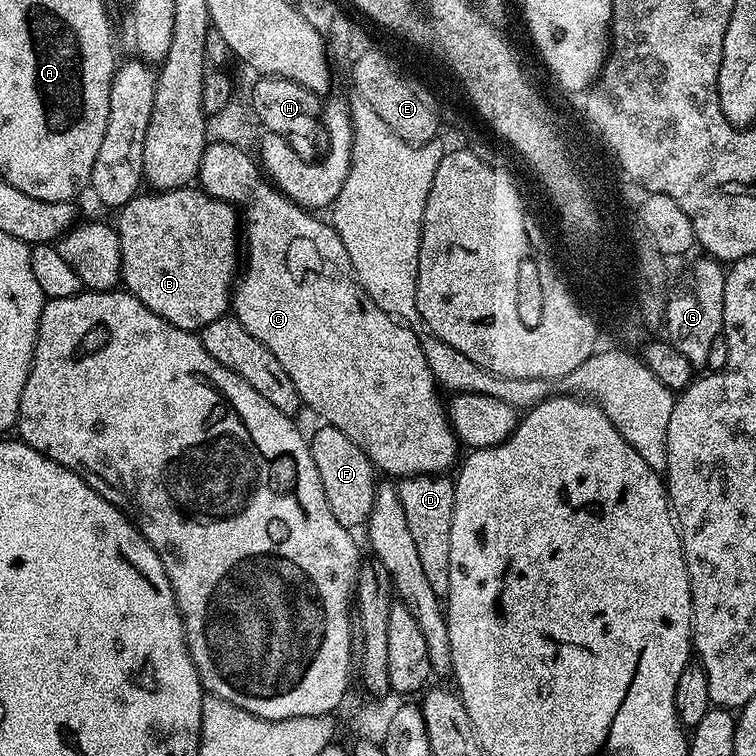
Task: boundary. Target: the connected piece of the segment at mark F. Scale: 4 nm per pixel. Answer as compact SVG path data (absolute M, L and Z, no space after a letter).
M321 423L320 429L310 436L310 447L314 466L318 466L318 478L322 478L322 490L326 494L326 502L330 506L330 514L346 529L367 525L368 516L374 507L374 494L378 483L378 472L372 459L366 455L342 430L332 424Z

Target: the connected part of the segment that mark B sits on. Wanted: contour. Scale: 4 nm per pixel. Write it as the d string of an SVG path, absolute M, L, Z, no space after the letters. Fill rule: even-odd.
M192 186L156 190L151 194L153 196L137 194L118 212L122 250L120 278L123 287L134 298L138 298L142 306L149 308L166 322L187 332L199 333L200 329L214 322L214 318L229 311L234 285L238 279L236 255L239 252L241 255L242 252L241 217L233 205L209 198L203 191Z

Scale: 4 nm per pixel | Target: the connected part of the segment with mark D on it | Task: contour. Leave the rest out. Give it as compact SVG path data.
M444 474L435 476L406 476L396 484L398 498L402 498L402 510L406 510L406 522L410 525L410 535L414 537L414 546L418 550L418 558L422 562L422 570L430 586L441 598L449 595L454 584L454 490L455 483Z

